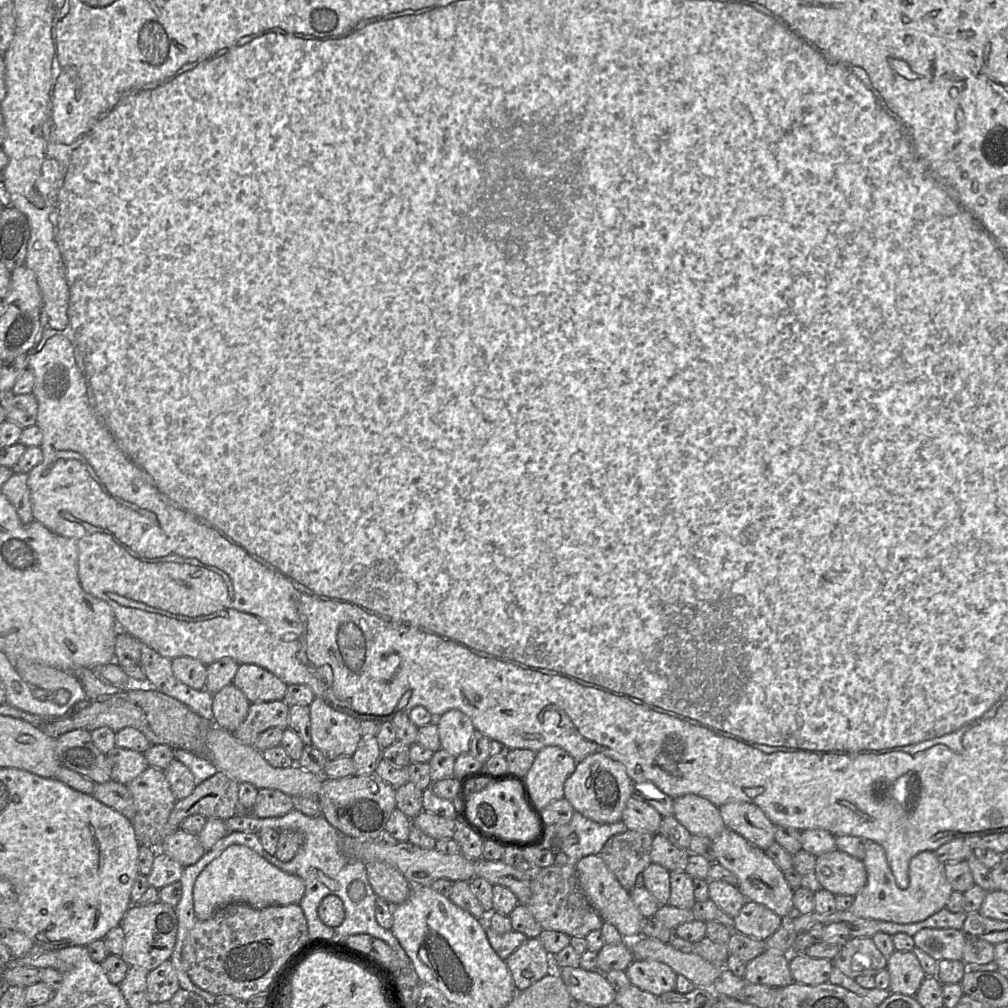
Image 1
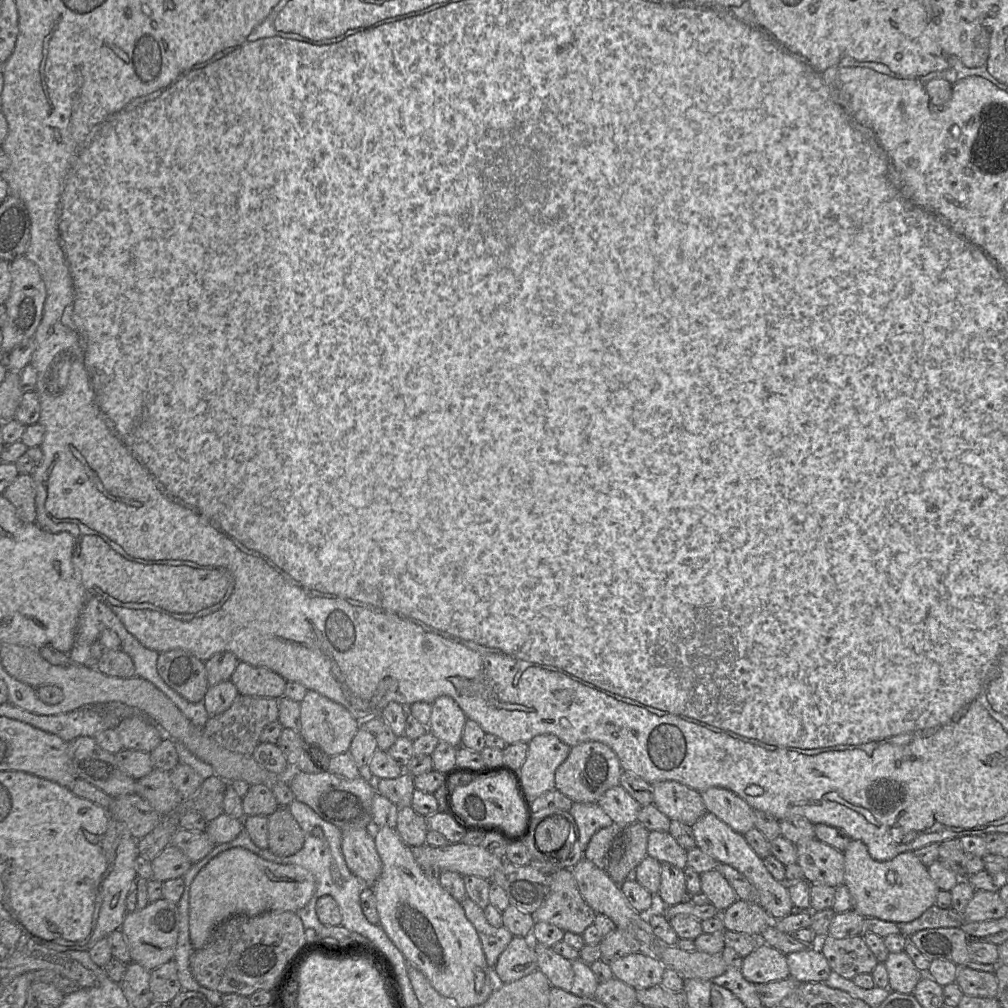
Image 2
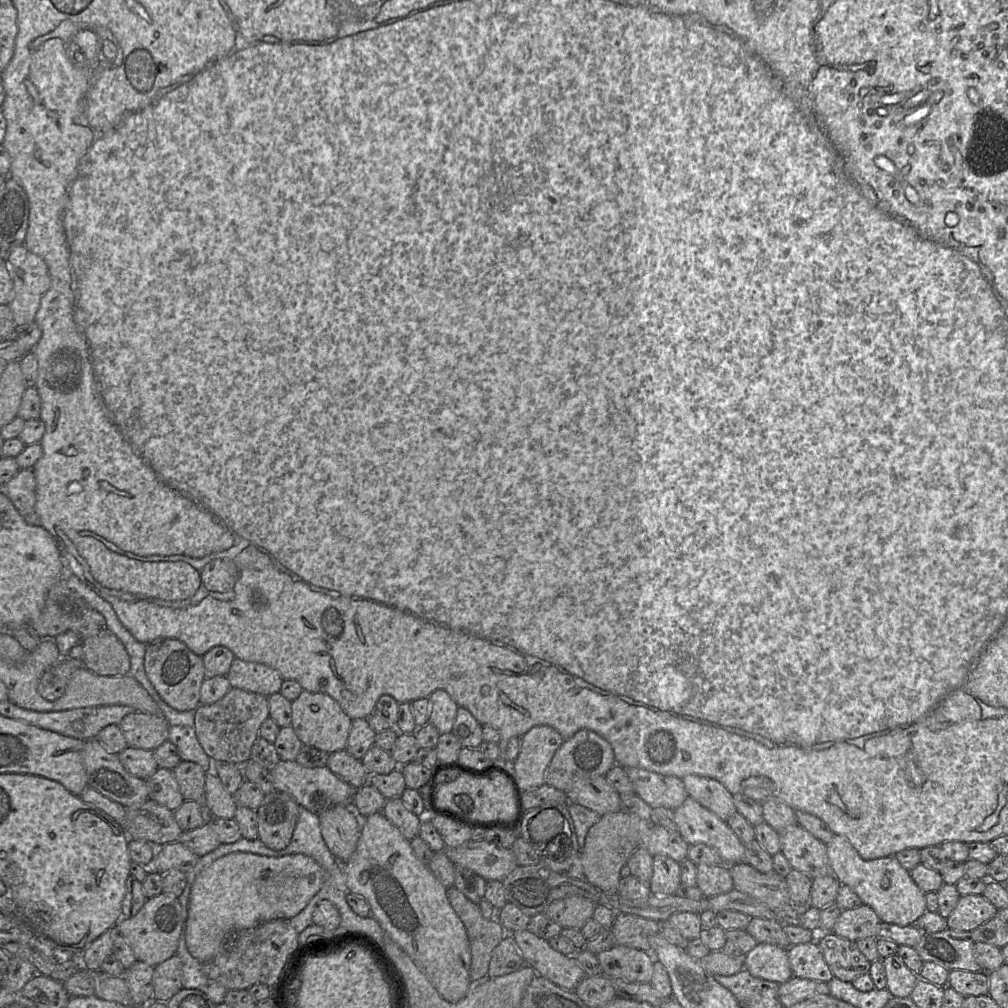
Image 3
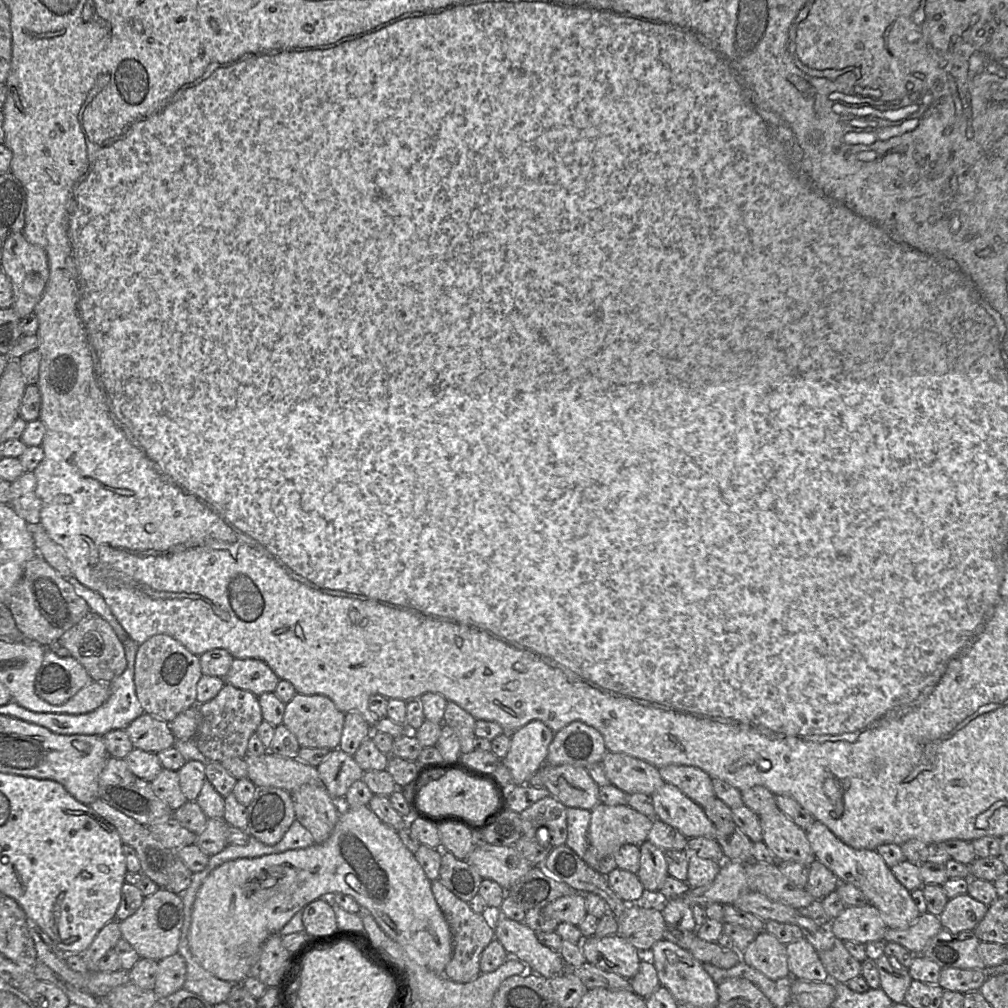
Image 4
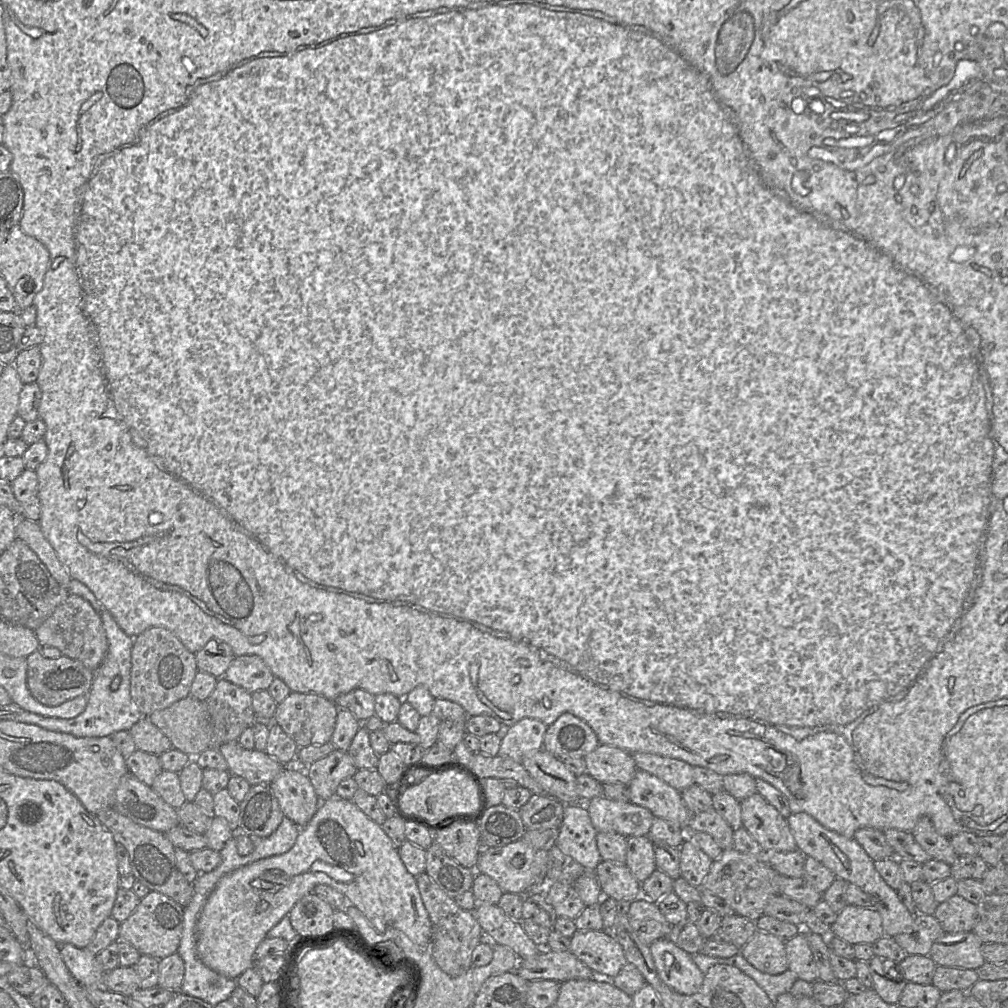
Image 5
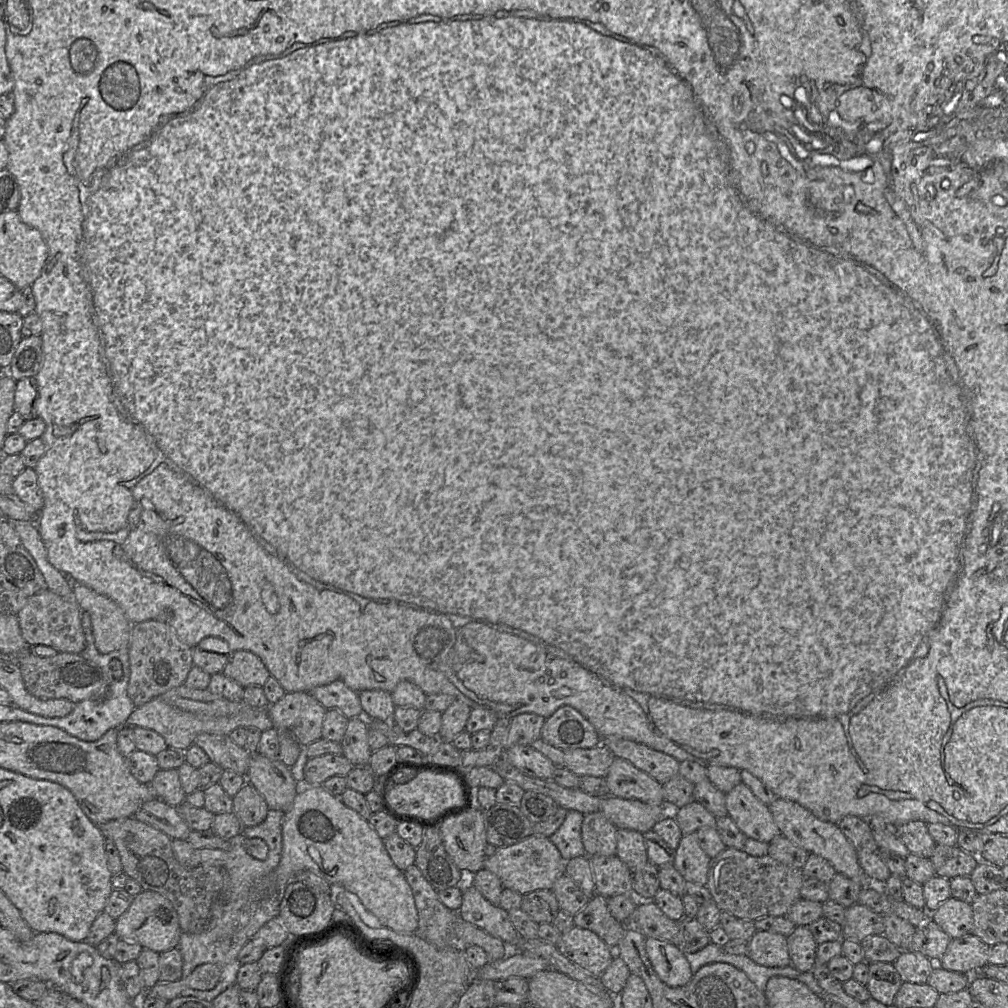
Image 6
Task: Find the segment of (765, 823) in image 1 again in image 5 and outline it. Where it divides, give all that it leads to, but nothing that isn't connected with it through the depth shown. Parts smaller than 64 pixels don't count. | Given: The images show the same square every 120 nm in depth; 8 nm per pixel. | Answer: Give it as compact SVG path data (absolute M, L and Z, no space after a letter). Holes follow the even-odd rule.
M647 752L630 754L639 770L657 776L679 792L695 784L693 766L683 760Z

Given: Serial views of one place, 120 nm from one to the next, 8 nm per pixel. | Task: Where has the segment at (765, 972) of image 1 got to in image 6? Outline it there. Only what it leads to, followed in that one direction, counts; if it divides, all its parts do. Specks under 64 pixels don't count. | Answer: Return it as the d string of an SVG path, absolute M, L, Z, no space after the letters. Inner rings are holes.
M757 930L747 945L747 955L759 965L784 967L791 964L787 937L782 934Z

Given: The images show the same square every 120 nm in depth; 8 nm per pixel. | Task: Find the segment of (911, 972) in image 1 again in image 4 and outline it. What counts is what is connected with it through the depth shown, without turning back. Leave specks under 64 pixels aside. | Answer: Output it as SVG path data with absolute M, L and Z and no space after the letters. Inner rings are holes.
M884 954L875 962L880 976L880 988L893 1003L904 1002L906 992L913 981L908 969L898 966Z

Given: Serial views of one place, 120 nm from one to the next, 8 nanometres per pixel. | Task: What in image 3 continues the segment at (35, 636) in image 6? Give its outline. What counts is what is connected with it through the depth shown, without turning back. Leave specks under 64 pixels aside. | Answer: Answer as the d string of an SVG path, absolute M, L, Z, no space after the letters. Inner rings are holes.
M109 629L97 635L82 638L82 665L100 676L129 674L130 657L122 642Z

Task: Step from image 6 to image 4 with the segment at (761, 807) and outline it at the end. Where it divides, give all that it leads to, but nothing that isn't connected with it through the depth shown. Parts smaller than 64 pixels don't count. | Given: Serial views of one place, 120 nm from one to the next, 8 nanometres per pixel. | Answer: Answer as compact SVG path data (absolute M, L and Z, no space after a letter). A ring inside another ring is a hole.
M778 807L758 816L763 834L762 841L778 861L794 861L809 866L816 860L806 831Z

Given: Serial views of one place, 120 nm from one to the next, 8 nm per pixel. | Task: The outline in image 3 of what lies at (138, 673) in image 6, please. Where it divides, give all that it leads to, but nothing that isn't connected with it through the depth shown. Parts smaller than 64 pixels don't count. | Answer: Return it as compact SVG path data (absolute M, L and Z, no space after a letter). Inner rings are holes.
M163 639L147 644L144 669L160 698L177 711L194 710L200 705L200 690L206 678L202 656L195 654L177 639Z

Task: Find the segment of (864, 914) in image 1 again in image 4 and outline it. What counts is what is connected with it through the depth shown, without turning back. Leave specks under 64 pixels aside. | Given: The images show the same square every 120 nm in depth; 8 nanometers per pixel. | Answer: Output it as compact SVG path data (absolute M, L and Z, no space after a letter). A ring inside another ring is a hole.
M815 821L805 831L816 859L831 870L840 882L850 883L858 888L868 903L878 909L887 929L904 930L916 922L921 913L910 891L896 879L876 850L850 847L819 821Z

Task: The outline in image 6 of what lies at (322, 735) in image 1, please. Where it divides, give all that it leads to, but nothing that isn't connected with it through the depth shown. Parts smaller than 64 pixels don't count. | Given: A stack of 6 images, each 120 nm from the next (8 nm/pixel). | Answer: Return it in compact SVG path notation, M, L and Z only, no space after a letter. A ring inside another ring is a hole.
M308 692L286 693L268 708L274 728L289 733L302 747L322 738L323 720L327 711Z

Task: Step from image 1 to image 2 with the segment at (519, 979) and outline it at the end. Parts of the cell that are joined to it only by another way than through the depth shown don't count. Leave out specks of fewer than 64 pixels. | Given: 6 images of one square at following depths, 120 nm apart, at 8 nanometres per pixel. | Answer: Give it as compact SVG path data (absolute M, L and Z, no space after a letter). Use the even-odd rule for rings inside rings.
M514 936L498 958L495 972L504 983L516 981L538 969L530 937Z

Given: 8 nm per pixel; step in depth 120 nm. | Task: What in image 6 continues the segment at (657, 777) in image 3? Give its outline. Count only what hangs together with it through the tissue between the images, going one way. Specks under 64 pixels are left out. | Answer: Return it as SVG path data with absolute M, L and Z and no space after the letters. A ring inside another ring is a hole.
M603 745L593 748L564 751L564 767L581 776L604 778L615 759L612 752Z

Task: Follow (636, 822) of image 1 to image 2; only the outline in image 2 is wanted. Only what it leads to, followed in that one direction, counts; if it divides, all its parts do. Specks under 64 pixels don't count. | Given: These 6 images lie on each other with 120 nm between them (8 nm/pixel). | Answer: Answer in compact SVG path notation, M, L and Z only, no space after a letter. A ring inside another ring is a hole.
M620 785L608 789L597 803L613 822L626 827L637 822L641 805Z

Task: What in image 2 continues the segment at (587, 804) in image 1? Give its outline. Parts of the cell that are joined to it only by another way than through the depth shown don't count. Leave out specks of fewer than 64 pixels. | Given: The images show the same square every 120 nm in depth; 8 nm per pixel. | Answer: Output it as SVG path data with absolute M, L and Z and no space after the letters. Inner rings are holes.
M588 741L571 747L564 762L555 772L555 789L573 802L598 803L604 793L619 785L622 767L616 753L606 744Z

